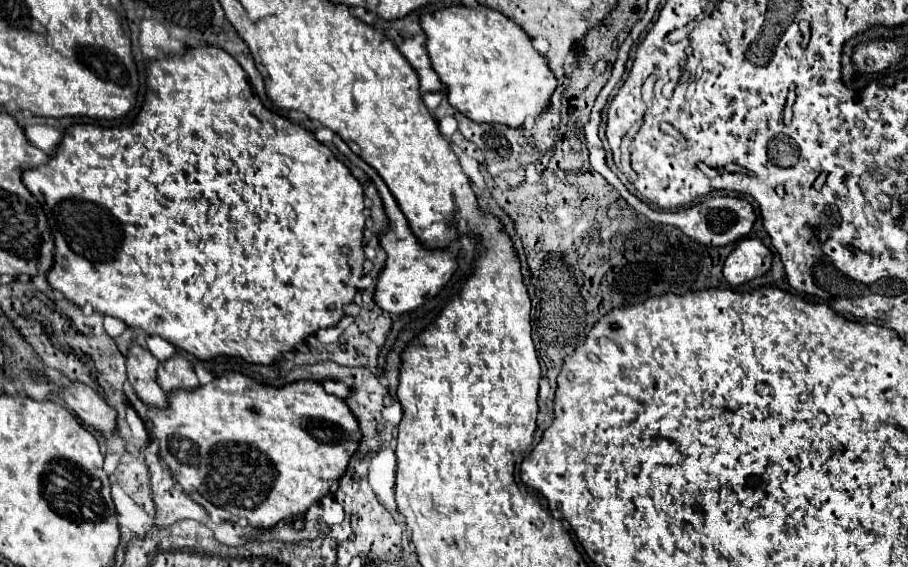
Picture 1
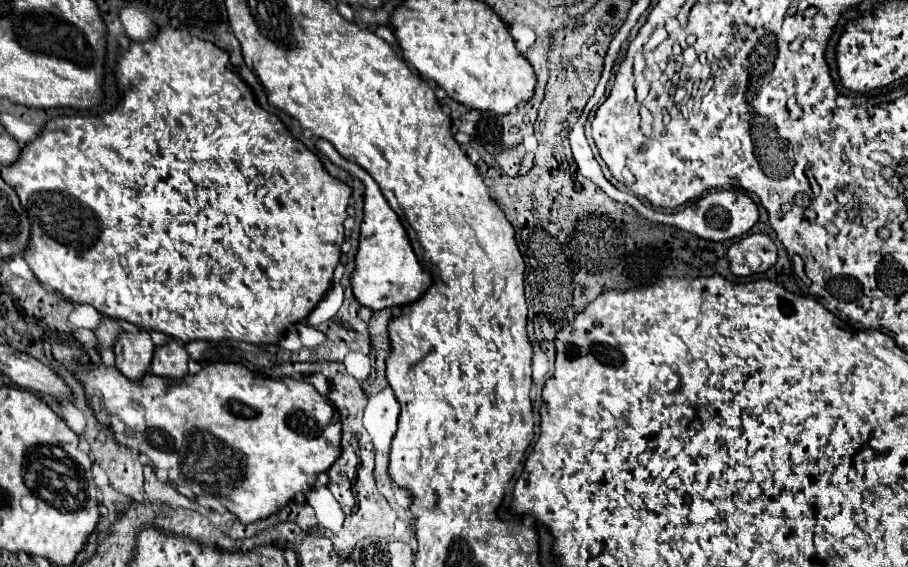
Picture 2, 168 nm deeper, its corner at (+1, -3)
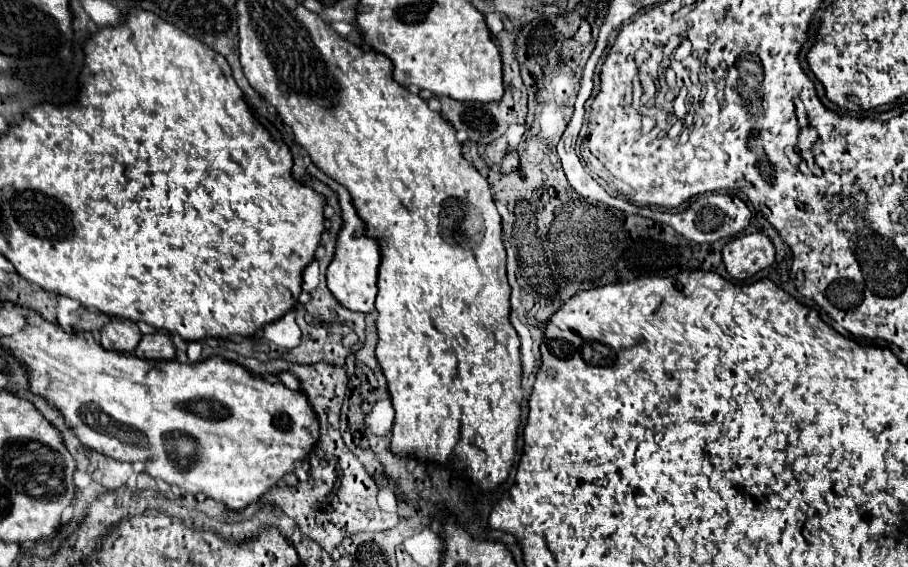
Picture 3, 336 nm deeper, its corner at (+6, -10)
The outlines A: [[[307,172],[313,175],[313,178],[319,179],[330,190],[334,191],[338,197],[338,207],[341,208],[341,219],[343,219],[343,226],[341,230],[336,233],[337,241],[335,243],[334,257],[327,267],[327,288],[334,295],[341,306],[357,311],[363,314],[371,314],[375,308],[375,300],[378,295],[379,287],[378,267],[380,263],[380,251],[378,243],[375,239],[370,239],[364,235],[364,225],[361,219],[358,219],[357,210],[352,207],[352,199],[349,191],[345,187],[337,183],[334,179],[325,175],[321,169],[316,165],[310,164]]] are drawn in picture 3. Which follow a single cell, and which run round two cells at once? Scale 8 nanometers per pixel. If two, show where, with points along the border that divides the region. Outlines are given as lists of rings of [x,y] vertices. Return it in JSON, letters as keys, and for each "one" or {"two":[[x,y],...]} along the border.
{"A":"one"}

